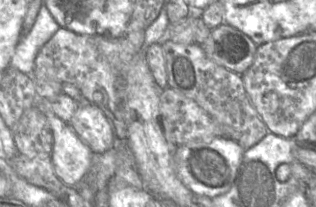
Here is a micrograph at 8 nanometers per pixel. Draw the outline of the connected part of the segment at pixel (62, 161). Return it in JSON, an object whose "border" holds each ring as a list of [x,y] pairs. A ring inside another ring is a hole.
{"border":[[[37,98],[35,106],[46,116],[52,131],[50,157],[56,176],[68,186],[78,186],[91,168],[94,153],[42,99]]]}

